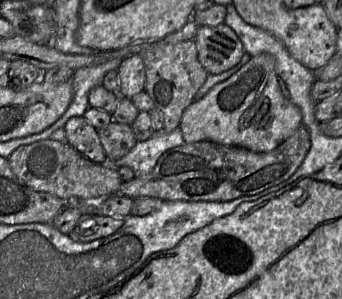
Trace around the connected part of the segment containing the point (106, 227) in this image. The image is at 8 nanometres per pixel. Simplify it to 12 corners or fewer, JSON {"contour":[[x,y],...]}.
{"contour":[[85,212],[68,235],[91,242],[115,233],[125,219]]}

